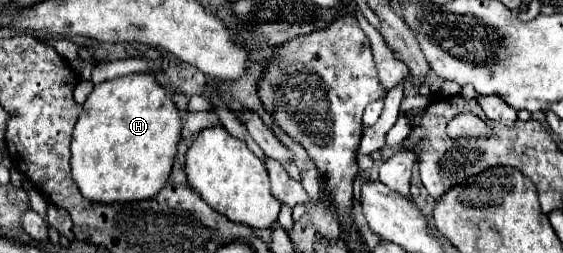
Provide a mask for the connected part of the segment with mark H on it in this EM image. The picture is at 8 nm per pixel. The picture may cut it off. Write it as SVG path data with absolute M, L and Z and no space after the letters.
M132 73L94 87L72 135L72 179L94 203L134 203L152 199L166 185L182 117L170 93L152 75Z

